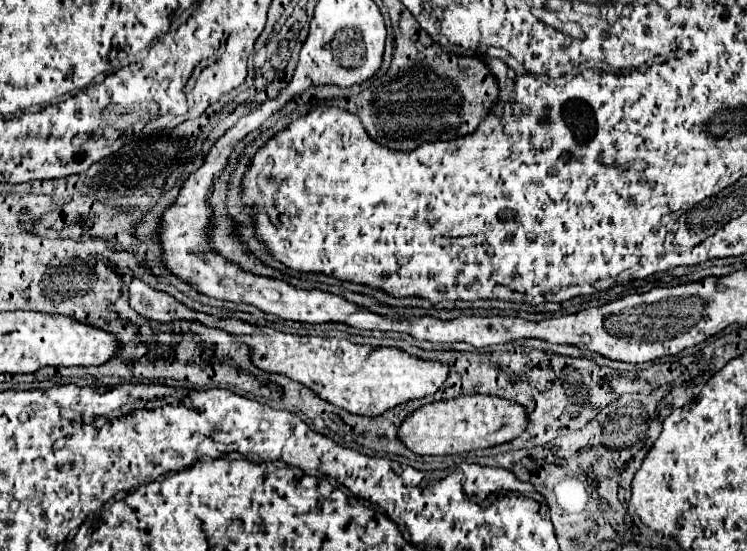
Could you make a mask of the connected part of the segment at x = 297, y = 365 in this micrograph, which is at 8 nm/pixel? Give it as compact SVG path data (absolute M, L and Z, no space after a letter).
M135 278L129 284L129 304L131 308L151 320L151 322L175 322L175 320L191 320L201 322L211 328L221 328L235 338L237 342L247 344L253 366L271 374L283 374L303 386L311 388L321 400L339 406L351 414L361 416L379 416L389 408L395 408L401 402L431 396L445 382L449 368L441 362L425 362L397 348L371 348L351 344L343 338L319 338L319 336L293 336L283 334L267 326L251 326L239 320L219 320L209 314L199 314L177 302L173 296L165 292L151 290L145 282Z

